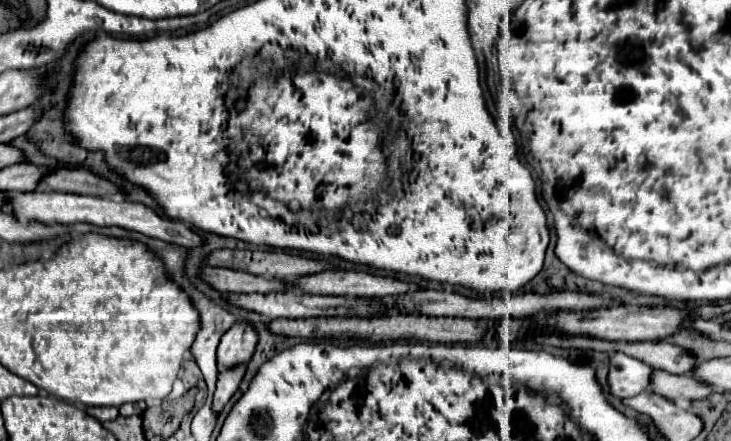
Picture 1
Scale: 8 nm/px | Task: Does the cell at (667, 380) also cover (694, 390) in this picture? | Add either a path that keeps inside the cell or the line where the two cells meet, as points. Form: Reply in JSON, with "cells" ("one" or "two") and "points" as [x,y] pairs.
{"cells":"one","points":[[681,389]]}

